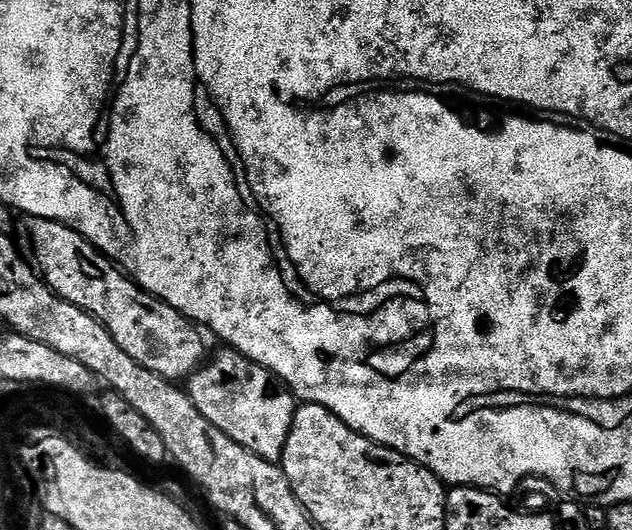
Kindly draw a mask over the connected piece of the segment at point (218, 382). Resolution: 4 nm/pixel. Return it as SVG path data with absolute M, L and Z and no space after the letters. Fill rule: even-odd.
M220 348L211 358L212 355L187 379L188 397L198 412L202 412L202 416L206 416L206 420L210 420L210 424L217 426L227 438L262 460L279 463L284 457L298 405L292 391L265 366L258 365L237 350Z

